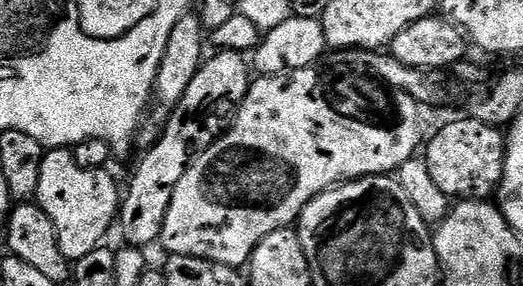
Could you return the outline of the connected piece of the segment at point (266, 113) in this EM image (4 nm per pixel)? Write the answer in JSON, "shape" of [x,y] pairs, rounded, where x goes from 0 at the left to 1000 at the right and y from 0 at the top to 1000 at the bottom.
{"shape":[[[595,238],[560,245],[554,255],[530,259],[518,269],[495,266],[482,283],[468,350],[457,367],[457,392],[449,402],[449,420],[434,451],[432,469],[424,483],[417,483],[405,510],[380,528],[367,552],[365,580],[354,601],[354,615],[346,615],[346,643],[338,643],[338,657],[331,671],[331,699],[323,713],[323,741],[315,755],[315,783],[304,829],[304,846],[308,860],[321,874],[317,881],[321,892],[369,895],[371,902],[390,902],[402,916],[430,923],[432,930],[470,934],[478,920],[480,885],[488,878],[491,853],[499,839],[507,839],[507,825],[514,825],[514,811],[551,801],[570,766],[576,738],[608,678],[620,678],[635,650],[660,636],[677,636],[681,622],[746,612],[750,601],[761,598],[767,573],[774,573],[784,552],[795,549],[803,535],[813,497],[813,469],[809,483],[809,413],[801,402],[805,385],[799,367],[784,364],[786,371],[774,374],[763,399],[763,430],[750,455],[738,455],[738,437],[732,434],[685,427],[681,413],[662,413],[642,392],[641,374],[621,339],[620,318],[618,329],[610,318],[610,273],[600,252],[602,245]]]}

